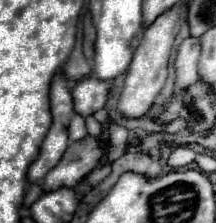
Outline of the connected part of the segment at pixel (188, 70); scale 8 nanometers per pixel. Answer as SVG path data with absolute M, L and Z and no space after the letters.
M188 36L180 48L176 58L176 86L188 88L198 80L198 56L200 56L200 38Z

